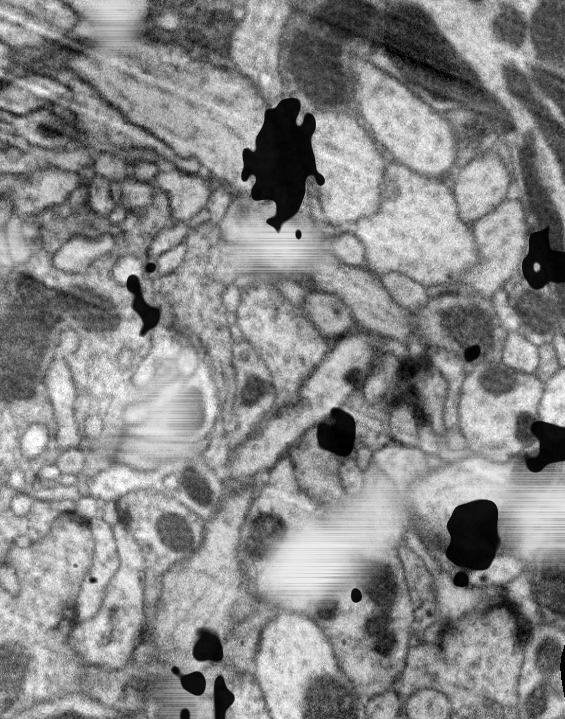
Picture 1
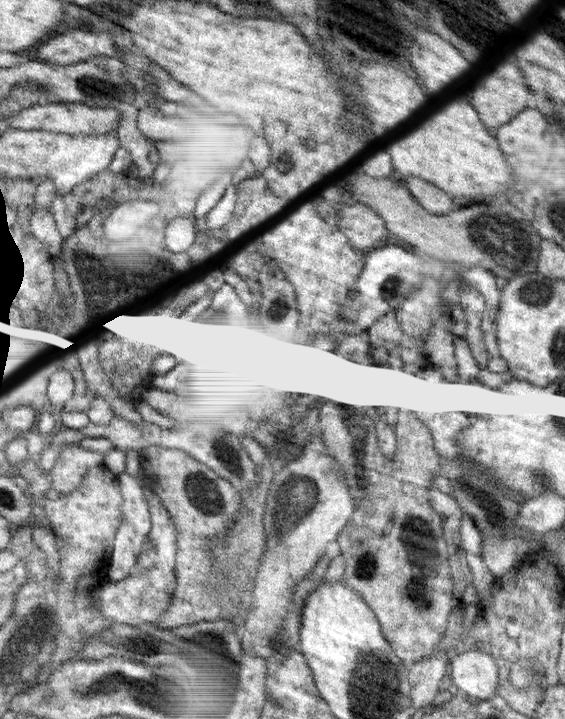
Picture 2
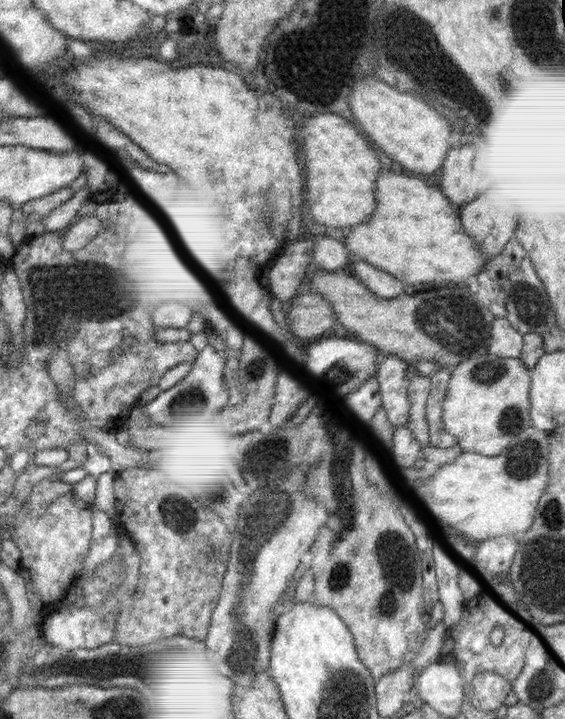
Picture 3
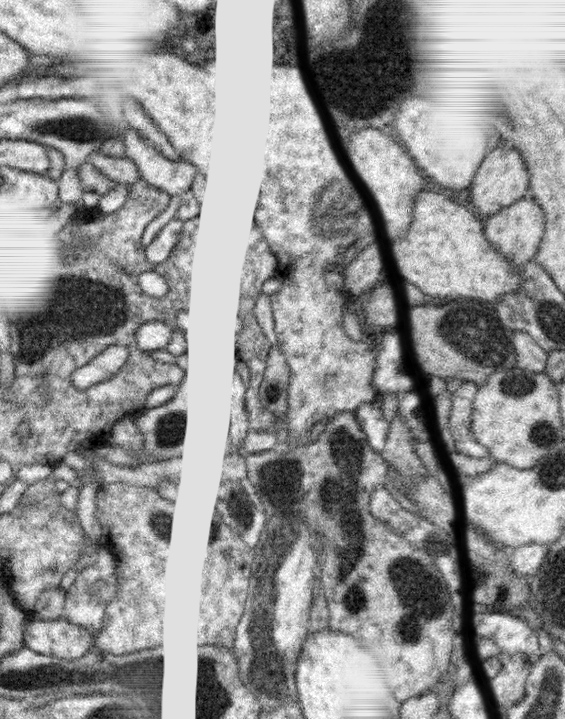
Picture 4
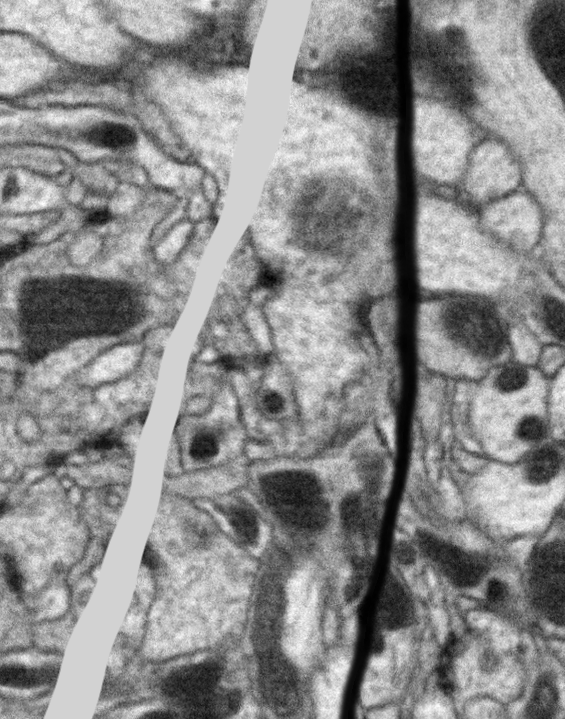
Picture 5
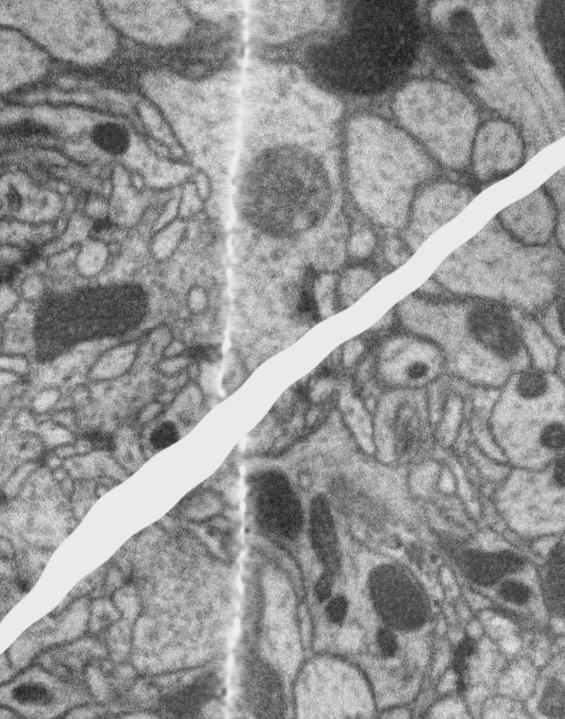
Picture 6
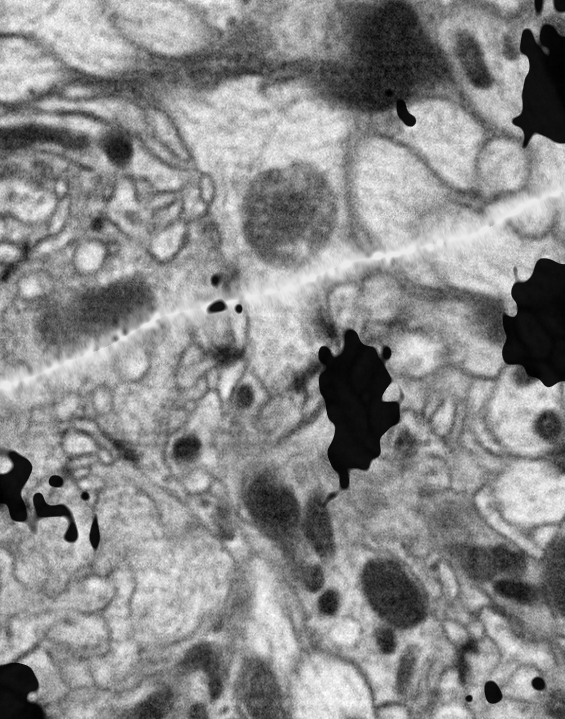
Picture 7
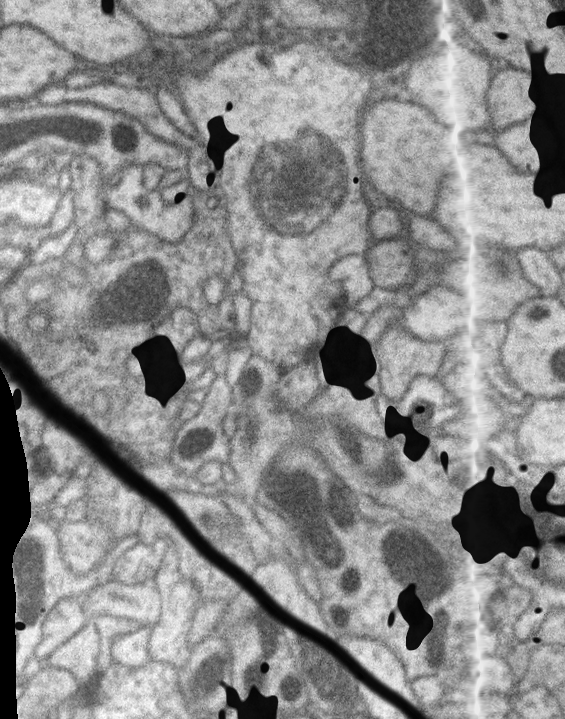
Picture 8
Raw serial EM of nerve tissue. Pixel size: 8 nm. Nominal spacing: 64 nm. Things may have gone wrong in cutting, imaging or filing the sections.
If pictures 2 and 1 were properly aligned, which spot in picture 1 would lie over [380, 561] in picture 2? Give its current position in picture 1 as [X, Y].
[343, 600]

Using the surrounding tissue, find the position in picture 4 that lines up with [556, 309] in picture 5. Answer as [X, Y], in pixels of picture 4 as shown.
[559, 313]

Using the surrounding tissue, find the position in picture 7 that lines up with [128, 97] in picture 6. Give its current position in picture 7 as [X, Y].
[133, 104]

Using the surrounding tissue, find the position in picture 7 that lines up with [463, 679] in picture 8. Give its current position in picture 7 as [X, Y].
[427, 711]

